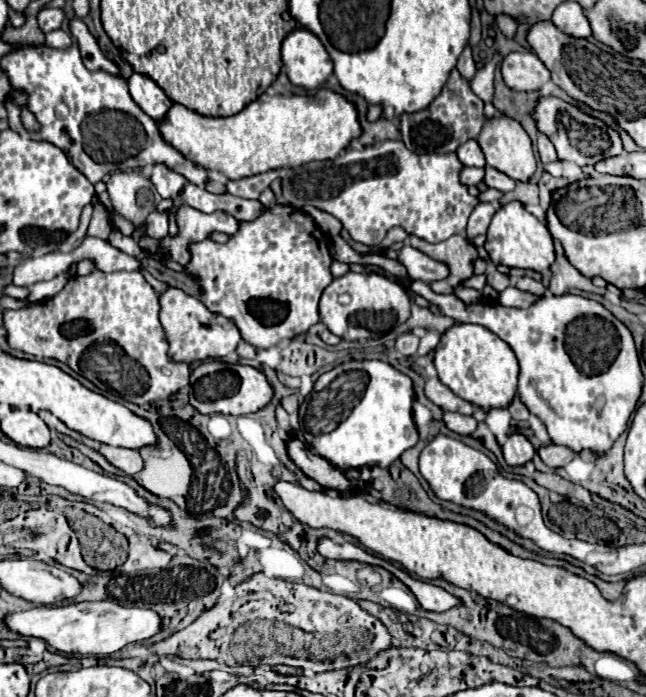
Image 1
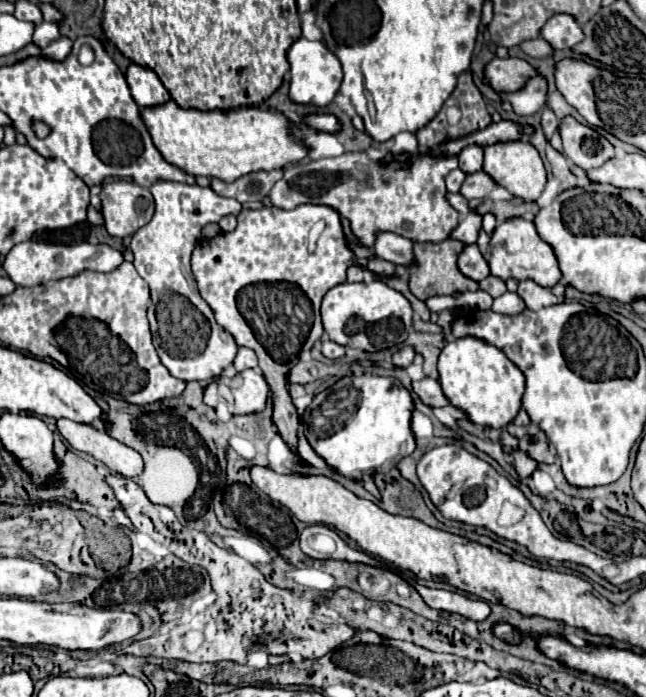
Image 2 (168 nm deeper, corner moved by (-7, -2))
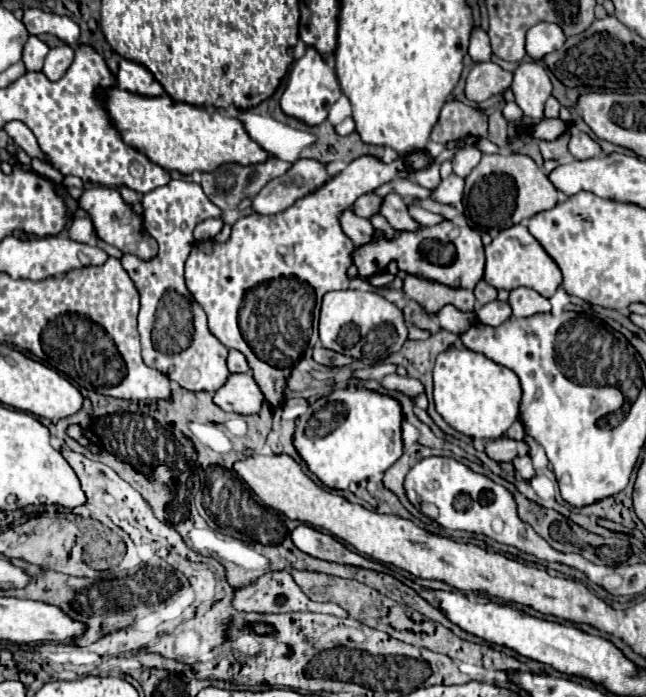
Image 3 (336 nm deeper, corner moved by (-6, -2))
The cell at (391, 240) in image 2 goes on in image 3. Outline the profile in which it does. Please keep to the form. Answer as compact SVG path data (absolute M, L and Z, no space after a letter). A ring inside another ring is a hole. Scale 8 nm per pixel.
M344 209L340 213L340 227L352 239L354 245L362 245L362 241L370 241L370 233L374 233L372 223L364 217L358 217L352 209Z

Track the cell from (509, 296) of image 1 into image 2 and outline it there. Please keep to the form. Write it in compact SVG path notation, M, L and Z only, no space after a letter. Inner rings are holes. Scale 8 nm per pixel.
M507 291L493 301L491 309L497 311L497 313L503 313L503 315L519 315L519 313L525 311L525 303L517 293Z

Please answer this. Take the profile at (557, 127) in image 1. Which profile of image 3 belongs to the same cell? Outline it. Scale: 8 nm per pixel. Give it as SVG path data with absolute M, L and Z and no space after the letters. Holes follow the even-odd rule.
M574 129L572 135L570 135L570 143L568 143L568 149L570 153L576 157L576 159L590 159L590 157L598 157L602 153L600 145L586 133Z

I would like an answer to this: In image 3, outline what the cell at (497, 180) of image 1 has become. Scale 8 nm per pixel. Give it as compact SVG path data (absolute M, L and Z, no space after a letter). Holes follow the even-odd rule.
M452 173L448 179L442 179L440 185L436 185L432 189L432 201L446 203L446 205L460 203L462 201L462 189L464 189L464 181Z

